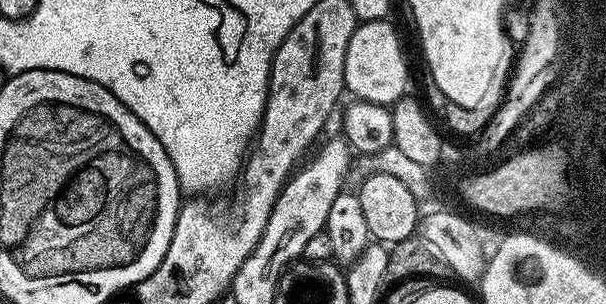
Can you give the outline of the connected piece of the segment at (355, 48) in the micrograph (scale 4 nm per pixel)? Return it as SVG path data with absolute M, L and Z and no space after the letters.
M369 19L356 26L353 37L349 37L349 49L345 49L343 86L350 94L352 91L355 99L384 105L393 105L408 94L407 59L403 56L403 43L391 21Z

